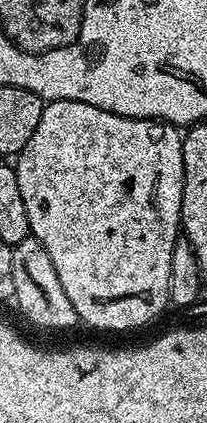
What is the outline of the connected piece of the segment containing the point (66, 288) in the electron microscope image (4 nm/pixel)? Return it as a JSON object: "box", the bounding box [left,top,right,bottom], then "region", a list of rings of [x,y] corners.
{"box":[16,99,185,331],"region":[[[55,99],[46,102],[43,117],[39,117],[39,126],[35,128],[35,133],[31,133],[31,141],[27,141],[20,155],[16,156],[19,194],[23,196],[23,206],[27,208],[29,234],[41,242],[43,249],[47,249],[51,261],[55,264],[55,273],[59,273],[63,293],[67,293],[67,301],[71,301],[82,324],[98,327],[101,331],[129,331],[132,327],[141,327],[144,323],[151,322],[167,307],[171,253],[181,231],[181,202],[185,184],[182,138],[182,132],[178,128],[171,123],[163,123],[160,119],[128,119],[122,115],[107,113],[103,109],[95,109],[95,105],[87,105],[83,101]]]}

